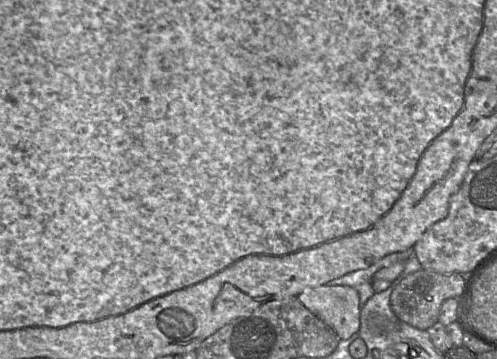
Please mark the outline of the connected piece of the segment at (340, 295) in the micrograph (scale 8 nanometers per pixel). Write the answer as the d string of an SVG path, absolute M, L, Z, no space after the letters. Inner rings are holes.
M347 285L305 289L298 300L318 318L331 326L342 340L360 329L360 297L358 291Z

